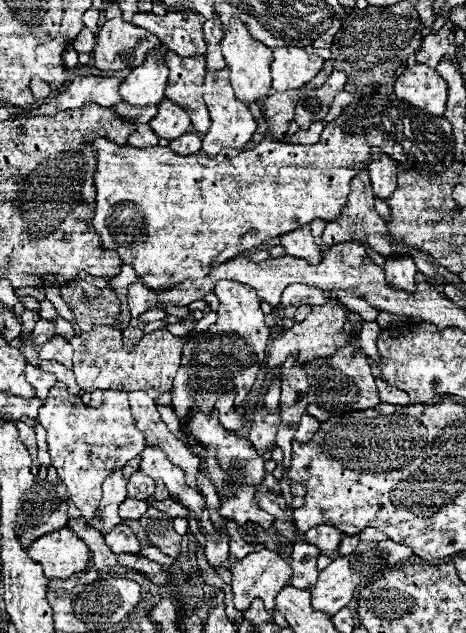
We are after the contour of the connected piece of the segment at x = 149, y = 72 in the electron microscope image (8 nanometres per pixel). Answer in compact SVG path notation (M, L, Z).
M153 50L147 60L133 68L119 86L119 96L131 106L159 104L167 82L167 66L163 64L163 52Z

